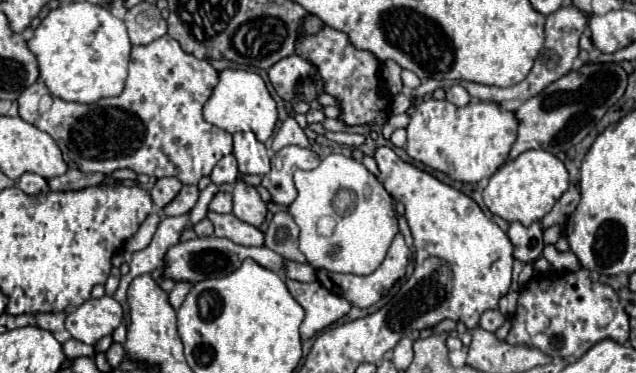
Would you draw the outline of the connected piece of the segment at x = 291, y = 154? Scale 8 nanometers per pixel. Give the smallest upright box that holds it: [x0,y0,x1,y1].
[262,147,320,205]

